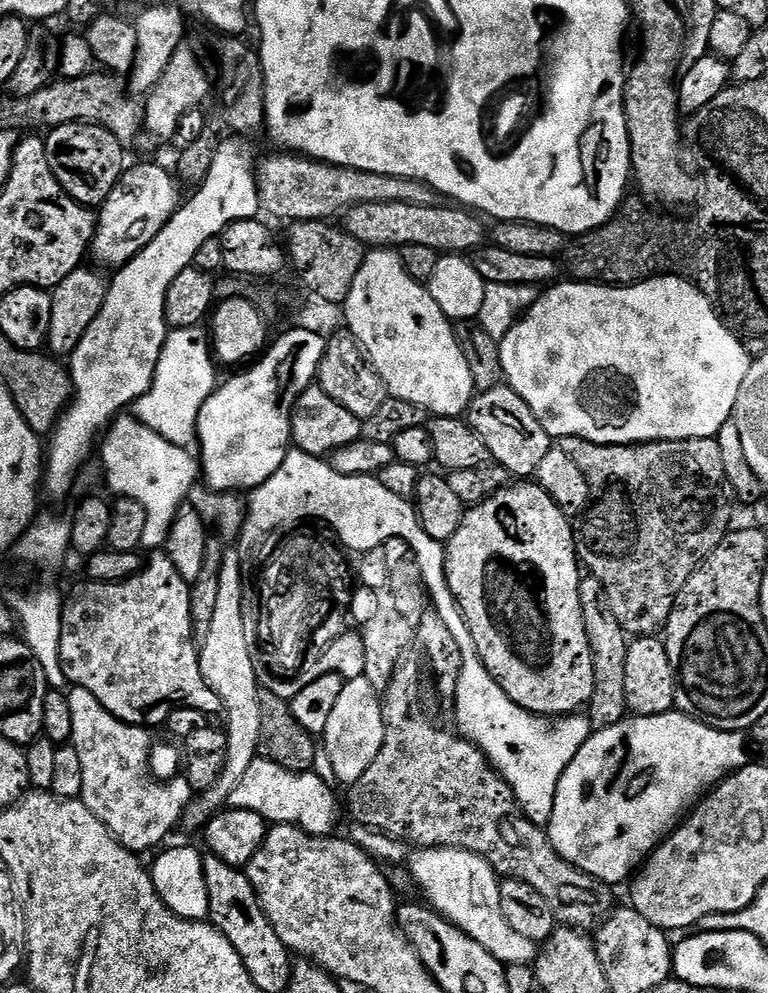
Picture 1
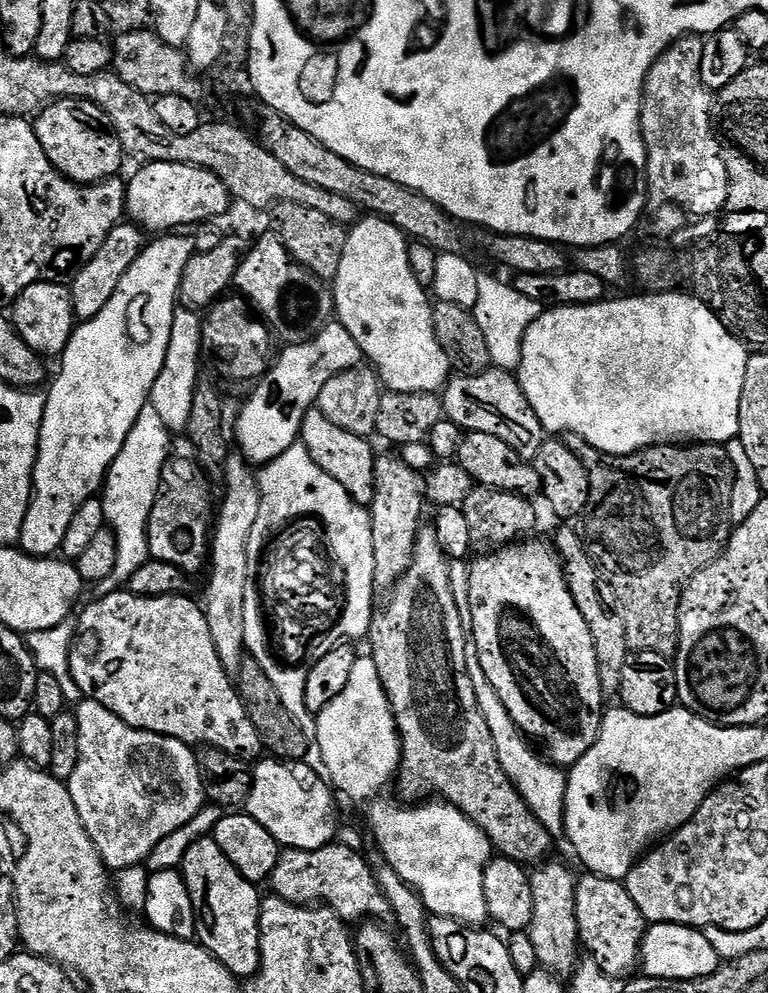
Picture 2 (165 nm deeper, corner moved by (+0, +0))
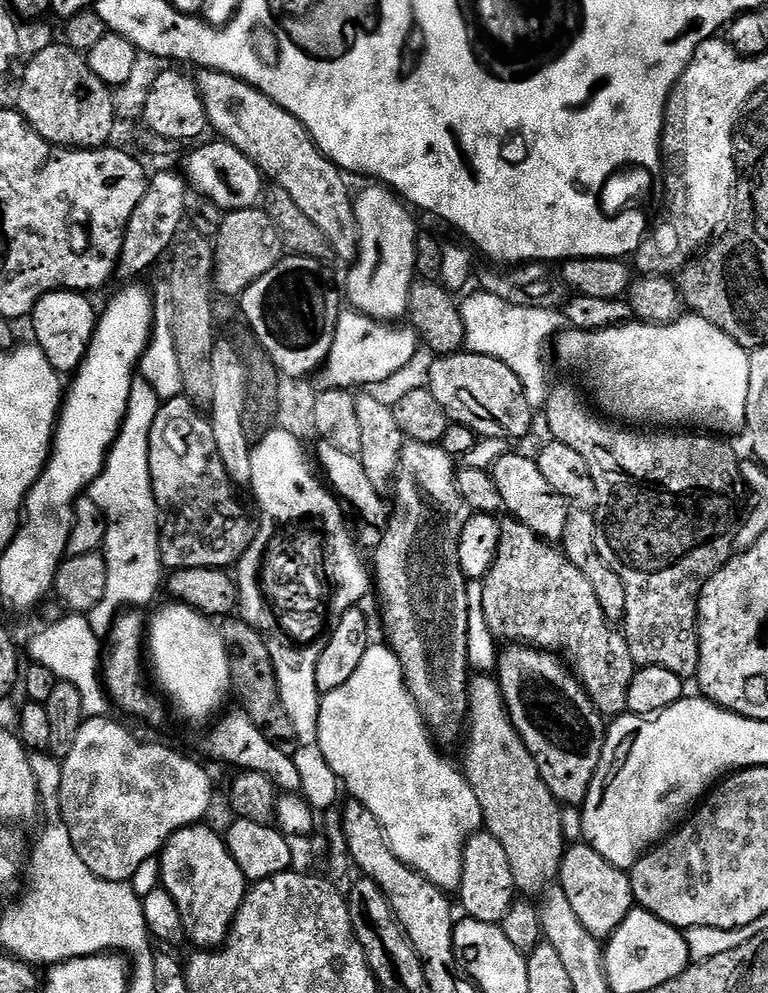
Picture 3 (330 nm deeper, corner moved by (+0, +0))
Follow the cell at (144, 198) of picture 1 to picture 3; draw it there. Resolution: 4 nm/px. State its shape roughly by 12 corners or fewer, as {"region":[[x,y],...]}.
{"region":[[227,140],[182,167],[191,191],[225,213],[255,208],[266,180]]}

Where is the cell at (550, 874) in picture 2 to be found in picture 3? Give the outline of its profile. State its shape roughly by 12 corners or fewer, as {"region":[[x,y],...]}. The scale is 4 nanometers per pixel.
{"region":[[469,679],[464,777],[517,893],[560,875],[562,805],[500,681]]}

